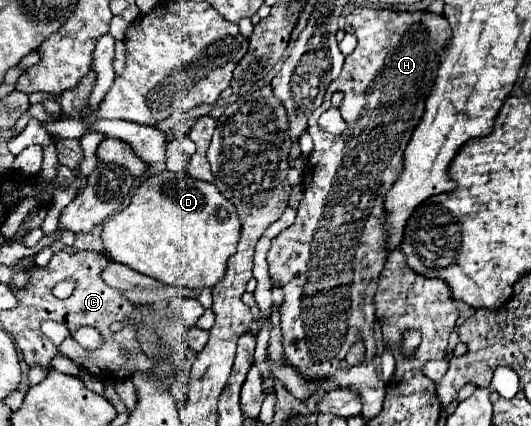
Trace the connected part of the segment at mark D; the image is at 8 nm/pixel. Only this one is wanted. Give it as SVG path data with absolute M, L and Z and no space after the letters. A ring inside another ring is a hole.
M164 170L146 178L136 190L130 204L114 214L102 228L102 244L106 256L112 262L120 262L138 270L140 274L158 278L164 284L184 286L184 288L212 288L226 270L226 260L236 252L236 242L240 238L240 220L232 202L216 190L214 184L194 180L188 174L176 174Z

